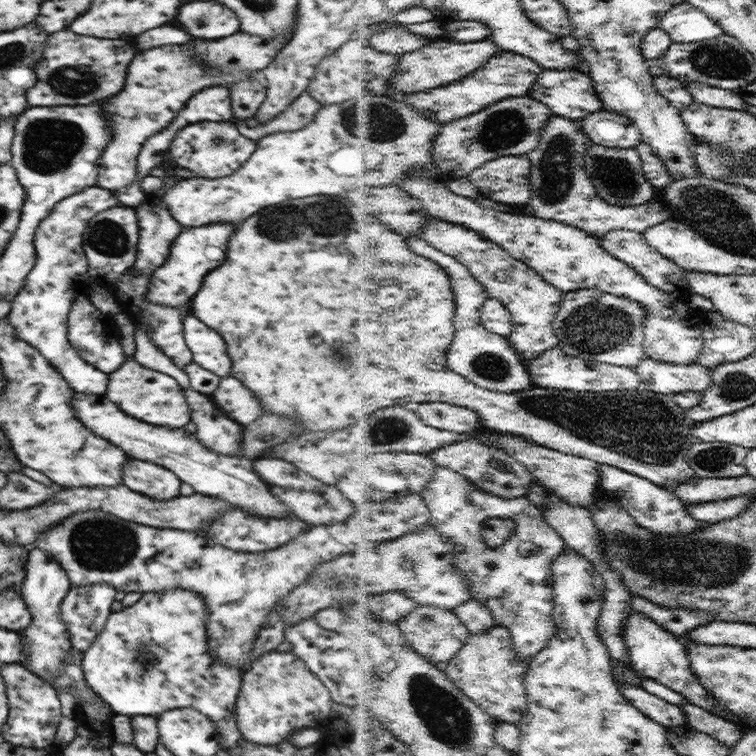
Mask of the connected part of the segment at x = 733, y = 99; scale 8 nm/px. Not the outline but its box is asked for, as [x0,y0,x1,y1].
[685,82,748,110]

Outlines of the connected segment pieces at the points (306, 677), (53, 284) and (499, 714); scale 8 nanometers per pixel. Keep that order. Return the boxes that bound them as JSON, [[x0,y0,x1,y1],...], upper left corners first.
[[236,651,332,746],[6,185,119,395],[445,625,533,724]]

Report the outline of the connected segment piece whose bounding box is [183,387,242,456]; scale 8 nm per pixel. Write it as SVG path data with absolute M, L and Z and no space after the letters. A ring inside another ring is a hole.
M192 387L183 390L191 421L196 424L196 436L200 444L212 452L228 456L241 454L242 425L224 416L224 411L209 395L196 392Z

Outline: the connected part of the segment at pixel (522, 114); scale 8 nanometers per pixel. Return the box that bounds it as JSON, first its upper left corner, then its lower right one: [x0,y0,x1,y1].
[435,94,555,178]

